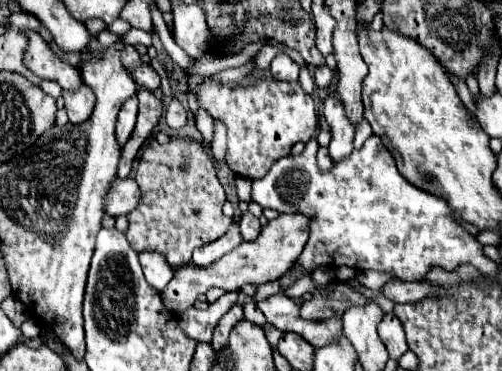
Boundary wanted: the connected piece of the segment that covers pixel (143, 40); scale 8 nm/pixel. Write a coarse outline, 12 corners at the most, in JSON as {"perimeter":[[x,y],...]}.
{"perimeter":[[131,29],[123,35],[129,45],[151,47],[151,33]]}

